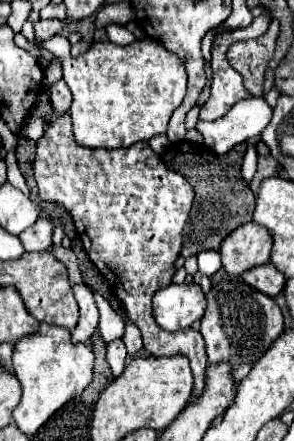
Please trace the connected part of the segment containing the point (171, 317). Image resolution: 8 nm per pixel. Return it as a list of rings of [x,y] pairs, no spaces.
[[[195,282],[169,284],[153,296],[153,314],[161,328],[183,330],[205,314],[205,292]]]

